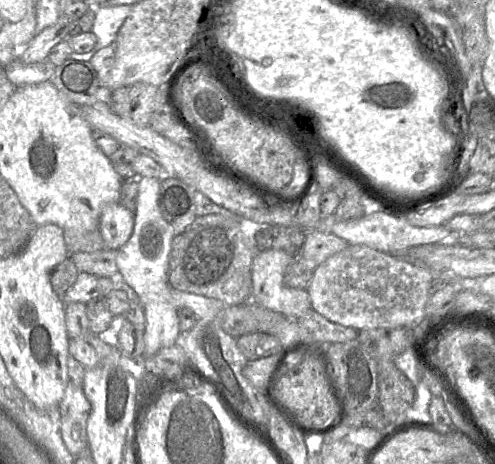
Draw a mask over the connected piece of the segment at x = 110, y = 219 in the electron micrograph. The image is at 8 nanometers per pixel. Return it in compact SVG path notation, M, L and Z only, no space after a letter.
M119 203L106 205L101 213L99 230L105 248L118 250L130 239L134 227L133 213Z

